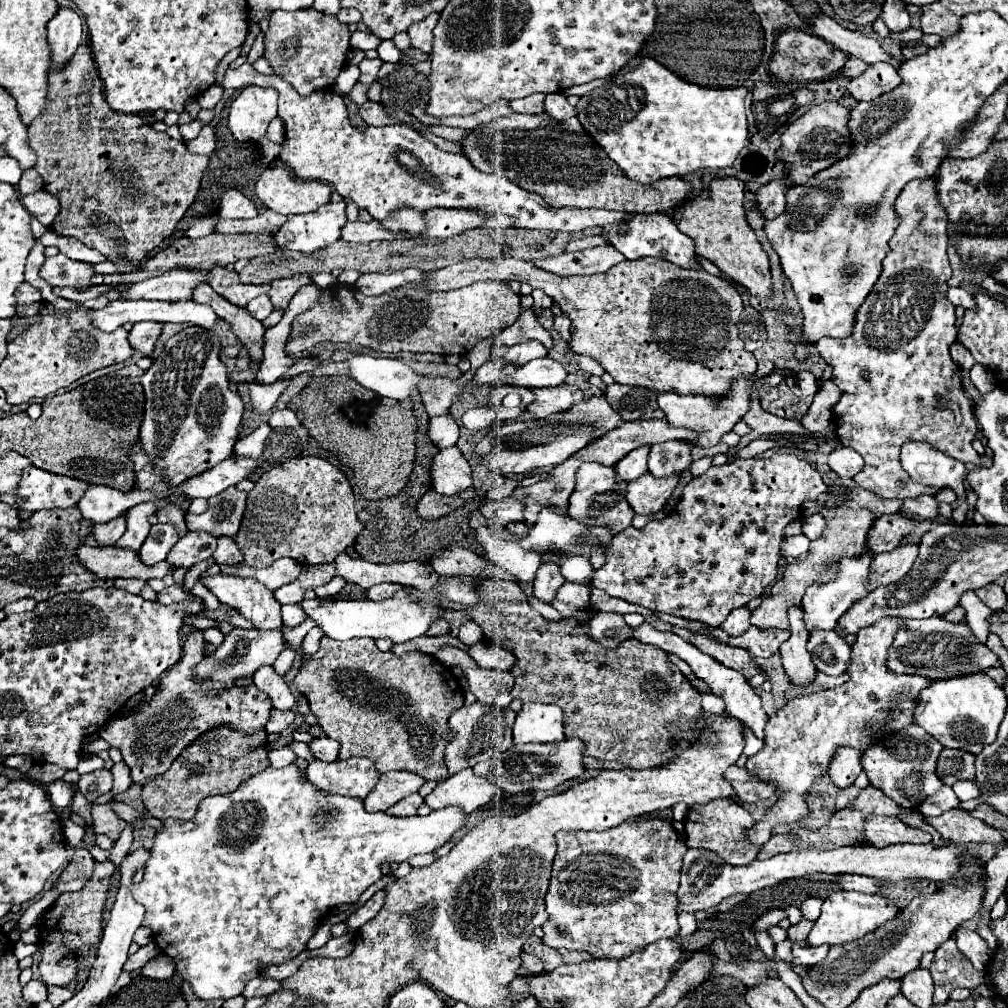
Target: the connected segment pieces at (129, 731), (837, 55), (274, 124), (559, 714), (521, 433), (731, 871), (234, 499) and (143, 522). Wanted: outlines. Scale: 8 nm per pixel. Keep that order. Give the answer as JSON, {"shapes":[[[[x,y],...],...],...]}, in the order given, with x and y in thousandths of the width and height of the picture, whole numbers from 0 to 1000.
{"shapes":[[[[189,626],[182,638],[182,650],[178,658],[174,658],[174,662],[156,676],[156,688],[142,697],[140,705],[132,707],[126,713],[110,715],[98,725],[98,729],[110,741],[116,741],[120,745],[122,755],[130,763],[130,771],[134,777],[164,767],[170,757],[180,749],[180,745],[207,723],[221,719],[229,721],[231,725],[241,725],[243,729],[263,723],[271,699],[267,691],[259,688],[251,678],[233,680],[229,684],[213,688],[205,686],[195,678],[195,674],[191,672],[191,662],[203,652],[203,640],[205,636],[201,632],[201,626]]],[[[783,27],[783,29],[777,29],[769,39],[769,51],[767,51],[767,59],[763,63],[763,72],[765,72],[765,76],[769,76],[775,82],[818,80],[824,74],[828,74],[830,70],[834,70],[838,66],[840,59],[842,57],[836,51],[832,51],[830,47],[824,47],[816,39],[809,37],[807,33]]],[[[273,116],[267,124],[267,130],[265,130],[265,136],[271,140],[271,142],[279,142],[281,140],[281,120],[277,116]]],[[[523,697],[511,711],[509,737],[553,737],[559,733],[559,705],[553,699]]],[[[594,392],[584,394],[566,404],[566,408],[557,410],[557,420],[543,416],[537,418],[509,418],[489,424],[471,443],[471,451],[491,469],[511,469],[519,471],[535,463],[551,463],[564,455],[568,449],[584,441],[586,438],[602,432],[608,424],[614,424],[616,412],[606,404],[606,400]]],[[[846,838],[846,840],[832,840],[822,844],[787,844],[787,846],[775,846],[759,854],[747,854],[737,860],[727,860],[721,856],[715,856],[715,850],[707,844],[699,842],[684,842],[678,850],[678,862],[676,862],[676,878],[672,884],[672,906],[691,906],[699,904],[703,900],[713,898],[719,890],[725,890],[729,886],[747,886],[757,880],[767,880],[769,876],[775,876],[779,872],[797,870],[803,866],[850,866],[868,870],[882,876],[892,876],[896,872],[924,872],[932,876],[941,876],[947,866],[951,864],[951,844],[971,850],[973,854],[981,854],[991,842],[985,838],[951,838],[951,840],[934,840],[928,842],[926,838],[882,838],[882,840],[866,840],[866,838]]],[[[227,483],[213,493],[207,493],[205,507],[201,511],[184,511],[186,525],[205,527],[213,533],[233,533],[243,507],[243,495],[245,489],[239,489],[235,483]]],[[[140,499],[140,501],[134,501],[132,505],[128,505],[124,509],[124,515],[126,515],[126,527],[124,531],[116,537],[118,543],[124,543],[124,545],[132,545],[132,547],[138,547],[138,543],[142,541],[142,537],[146,535],[148,531],[148,511],[154,509],[154,503],[156,499]]]]}

